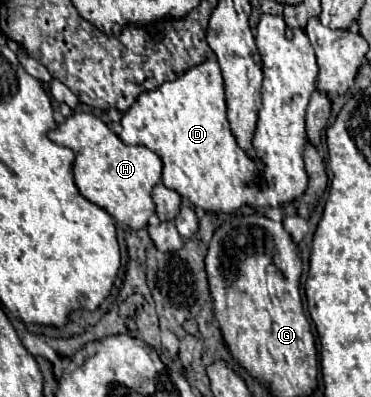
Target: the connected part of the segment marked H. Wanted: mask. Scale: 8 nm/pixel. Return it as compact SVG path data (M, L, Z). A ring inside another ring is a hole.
M85 112L69 116L47 136L51 142L75 152L73 178L81 196L133 230L141 230L149 224L149 218L155 214L151 190L161 180L161 158L153 150L147 146L125 146L105 122Z

